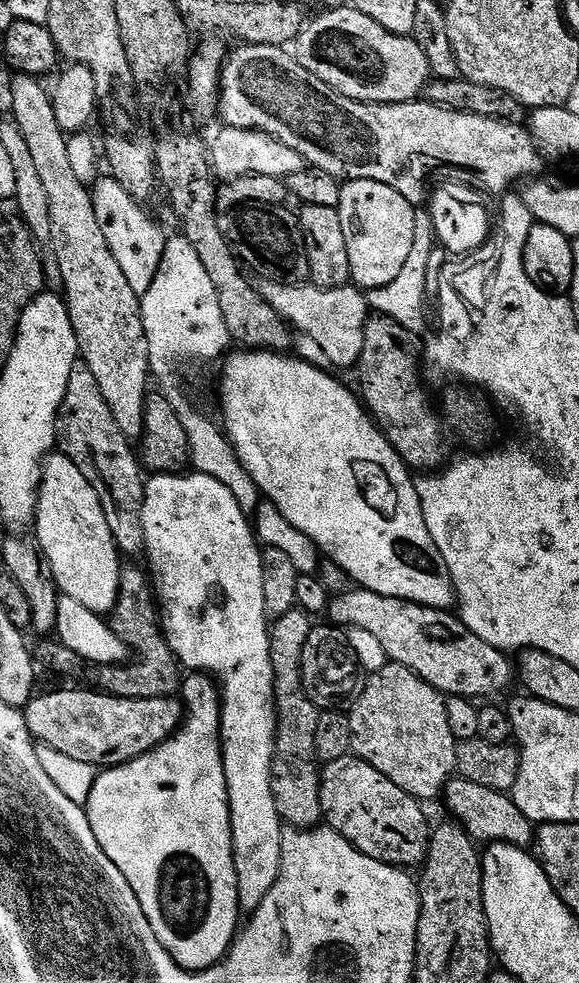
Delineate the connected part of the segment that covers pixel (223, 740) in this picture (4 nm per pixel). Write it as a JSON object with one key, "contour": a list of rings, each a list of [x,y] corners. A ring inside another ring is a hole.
{"contour":[[[192,470],[187,474],[174,476],[153,475],[144,485],[144,501],[142,502],[142,526],[144,527],[144,552],[148,556],[147,567],[150,569],[150,580],[154,585],[154,595],[158,601],[158,611],[162,617],[164,637],[168,639],[168,645],[176,655],[177,661],[185,669],[211,674],[218,681],[220,689],[220,743],[224,754],[224,769],[226,770],[226,786],[228,787],[228,801],[230,802],[230,826],[232,827],[232,849],[234,850],[234,870],[238,878],[238,902],[241,913],[251,914],[262,906],[266,894],[274,890],[274,882],[278,882],[282,870],[282,838],[285,825],[278,814],[278,806],[274,802],[274,790],[272,789],[272,763],[276,757],[276,691],[274,690],[274,666],[270,663],[261,663],[260,681],[256,684],[256,660],[255,656],[267,658],[270,654],[270,617],[266,610],[267,598],[264,597],[262,578],[264,567],[262,566],[262,548],[258,543],[254,531],[253,521],[249,513],[238,506],[238,501],[222,482],[210,478],[206,474]],[[228,636],[233,636],[232,652],[238,659],[244,660],[244,664],[228,664]]]}

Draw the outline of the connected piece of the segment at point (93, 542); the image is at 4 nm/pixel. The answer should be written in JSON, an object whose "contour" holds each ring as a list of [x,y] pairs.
{"contour":[[[52,454],[43,466],[40,492],[36,495],[34,535],[44,551],[56,586],[63,595],[74,598],[74,602],[82,602],[86,610],[111,613],[120,593],[122,553],[110,534],[102,502],[98,502],[94,486],[86,482],[86,474],[70,458]]]}

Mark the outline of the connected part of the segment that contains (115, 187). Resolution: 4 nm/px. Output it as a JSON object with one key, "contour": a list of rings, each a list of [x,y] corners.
{"contour":[[[109,179],[107,183],[94,188],[94,214],[98,218],[98,226],[102,226],[106,246],[110,246],[110,254],[114,254],[126,283],[136,296],[142,298],[154,283],[158,266],[162,266],[166,232],[148,217],[148,212],[144,209],[147,207],[141,201],[135,200],[117,180]]]}

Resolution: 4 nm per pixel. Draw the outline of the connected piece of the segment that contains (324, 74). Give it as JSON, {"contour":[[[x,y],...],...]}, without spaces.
{"contour":[[[351,6],[324,10],[319,15],[317,20],[309,19],[305,23],[294,42],[294,55],[302,67],[314,74],[314,78],[322,78],[322,82],[338,94],[363,104],[406,104],[415,101],[428,87],[432,76],[430,62],[426,62],[422,46],[418,46],[412,36],[390,34],[382,30],[374,18],[366,18],[366,14]]]}

